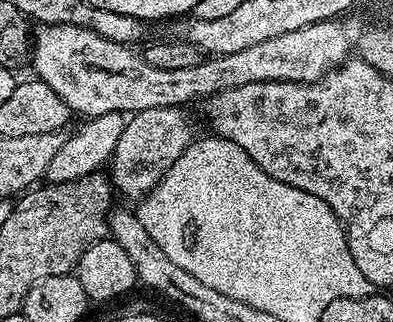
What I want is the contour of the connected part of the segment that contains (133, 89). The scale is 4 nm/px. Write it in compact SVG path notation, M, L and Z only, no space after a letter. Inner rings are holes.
M343 19L327 20L310 26L302 26L302 30L290 30L290 34L278 34L278 38L269 38L267 42L257 42L247 50L238 50L238 54L222 54L221 56L208 56L201 59L198 66L189 66L183 70L158 70L158 66L150 66L143 55L135 47L119 44L110 38L102 38L102 34L94 34L94 30L86 30L78 26L58 26L57 24L42 24L35 29L30 45L30 64L36 67L35 75L66 106L81 117L91 118L123 112L131 114L142 110L155 108L178 108L188 106L191 100L205 101L209 96L217 96L220 92L234 90L238 86L250 86L254 82L302 82L309 84L320 80L332 71L339 68L345 60L349 59L354 48L354 32L344 25Z

